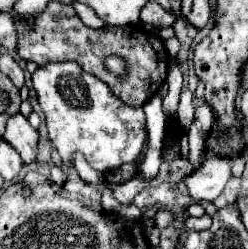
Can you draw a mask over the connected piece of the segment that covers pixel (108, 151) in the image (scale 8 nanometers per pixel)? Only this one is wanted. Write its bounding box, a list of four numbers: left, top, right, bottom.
[33,62,147,172]

